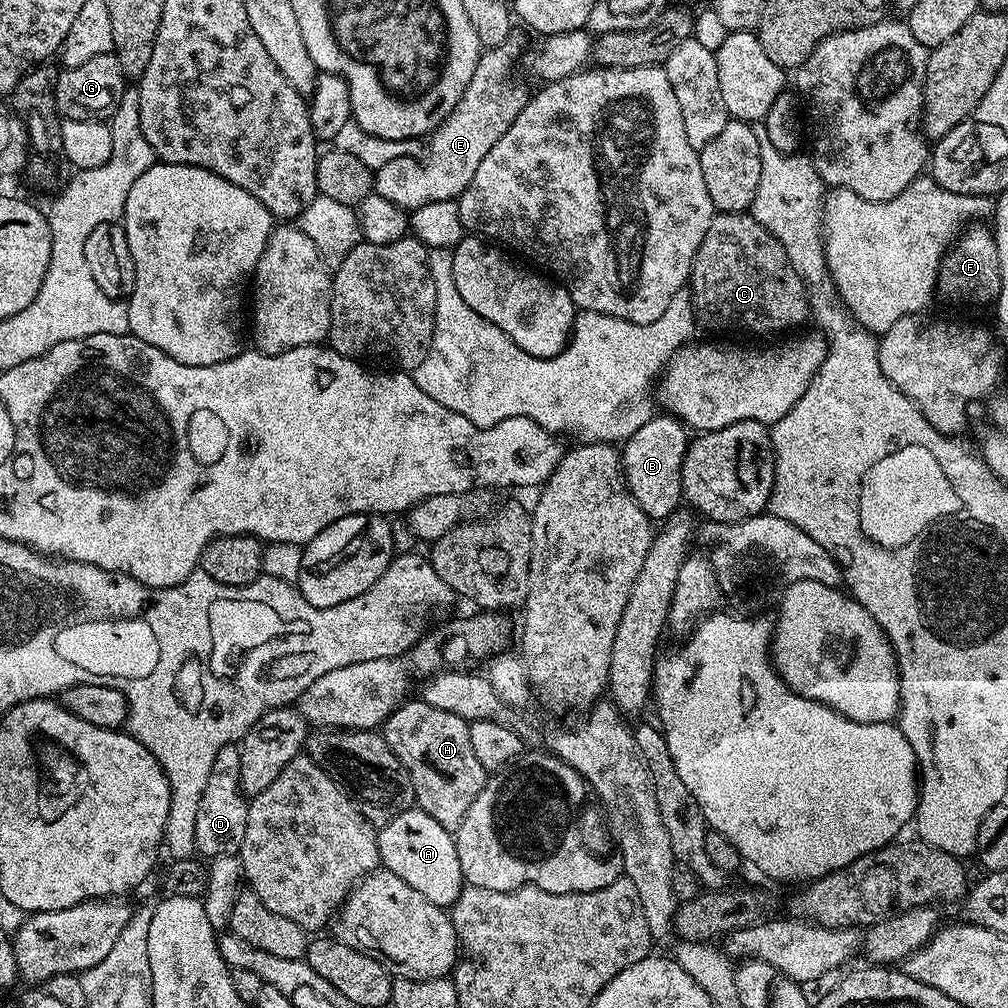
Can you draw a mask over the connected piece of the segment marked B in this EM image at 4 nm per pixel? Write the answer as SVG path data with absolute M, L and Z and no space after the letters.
M671 414L653 415L641 428L634 430L631 438L623 441L622 463L628 491L653 522L667 521L681 507L680 479L689 441L689 429Z

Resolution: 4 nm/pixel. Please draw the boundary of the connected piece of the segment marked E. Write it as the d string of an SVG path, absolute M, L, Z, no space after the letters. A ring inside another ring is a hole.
M509 38L506 43L497 48L487 49L481 55L478 66L474 70L474 78L470 78L470 86L466 86L458 106L454 106L454 110L437 126L436 131L431 133L427 141L429 144L426 144L428 157L425 158L424 164L419 164L416 156L403 156L394 158L394 162L386 162L386 166L375 169L374 192L403 210L415 210L430 202L459 198L466 190L466 186L470 186L470 178L474 178L474 173L478 170L478 162L482 162L482 158L490 154L494 142L498 142L498 138L502 138L502 134L510 130L514 118L518 118L518 114L522 114L522 110L528 105L529 89L524 89L512 77L512 67L515 66L519 56L520 44L516 38Z

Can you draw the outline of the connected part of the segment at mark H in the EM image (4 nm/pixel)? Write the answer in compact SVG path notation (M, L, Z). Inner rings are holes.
M423 698L412 699L405 699L403 704L399 704L389 714L382 725L382 735L390 750L394 750L394 754L410 774L416 795L415 807L430 814L430 818L434 818L438 826L455 830L460 827L462 818L466 818L466 810L474 806L474 798L478 798L490 772L482 766L482 762L478 762L474 746L470 746L469 721L458 718L458 714L450 714L450 710L438 710L430 706Z

